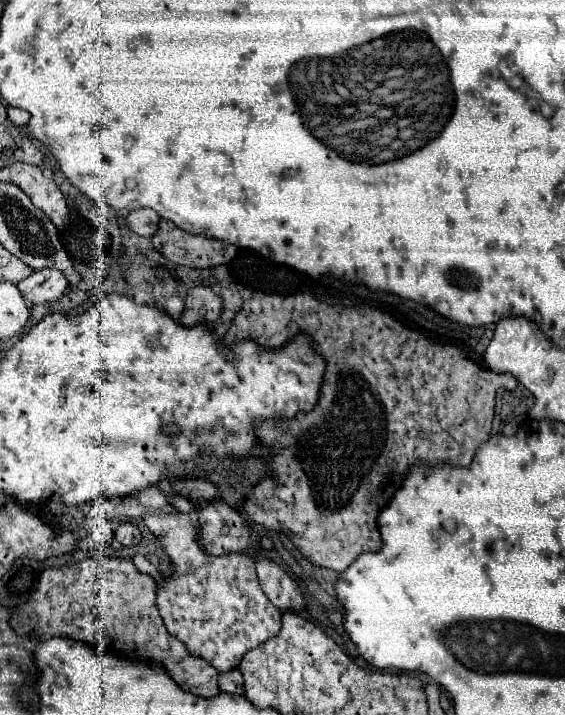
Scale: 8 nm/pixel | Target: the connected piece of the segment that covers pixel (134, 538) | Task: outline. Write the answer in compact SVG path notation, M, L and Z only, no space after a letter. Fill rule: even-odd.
M120 523L118 529L114 531L114 539L120 541L122 545L136 545L140 543L142 535L140 535L140 529L132 523Z

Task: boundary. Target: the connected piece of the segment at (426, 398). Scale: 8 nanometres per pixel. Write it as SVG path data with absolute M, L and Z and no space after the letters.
M254 293L252 299L244 301L242 311L234 317L232 327L226 331L226 335L222 337L224 345L232 347L238 341L244 339L252 339L256 341L260 347L264 349L282 349L292 337L296 337L298 333L306 333L308 337L312 337L312 349L316 351L316 355L320 355L326 361L326 371L324 371L324 379L322 379L322 387L320 387L320 397L318 403L314 405L312 411L308 413L298 413L292 419L266 419L266 421L258 421L254 429L258 445L262 445L264 449L272 447L272 453L266 451L264 457L268 457L270 465L272 465L272 477L270 479L262 479L256 487L252 487L252 491L248 493L248 499L244 501L244 511L246 515L258 523L264 525L266 529L272 531L282 531L290 537L290 541L294 543L294 547L314 565L318 567L326 567L332 571L346 571L350 567L352 561L356 561L356 557L360 553L366 551L376 551L380 549L380 533L378 533L378 525L376 525L376 517L380 513L380 509L392 499L394 491L402 485L408 469L412 465L442 465L442 463L452 463L456 467L470 467L474 453L478 451L478 447L488 439L490 435L490 427L492 427L492 417L494 417L494 399L496 399L496 389L504 387L508 379L514 379L508 373L492 373L488 369L478 367L474 361L470 361L460 349L456 349L454 345L442 345L442 343L434 343L430 339L426 339L422 333L412 331L408 327L404 327L402 323L398 323L394 317L390 317L388 313L382 313L378 309L374 309L372 313L364 313L364 309L342 309L342 307L326 307L326 303L318 301L314 295L310 293L298 293L298 295L290 295L290 297L282 297L282 295L264 295L264 293Z

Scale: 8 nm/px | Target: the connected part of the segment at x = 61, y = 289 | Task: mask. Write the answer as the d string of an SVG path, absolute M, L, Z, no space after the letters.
M42 269L20 281L18 289L32 305L40 305L46 301L58 301L66 293L68 281L56 269Z

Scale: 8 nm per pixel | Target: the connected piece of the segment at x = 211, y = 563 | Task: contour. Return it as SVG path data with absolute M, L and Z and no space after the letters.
M144 515L144 523L160 537L176 571L157 590L157 608L170 635L188 645L188 651L206 659L218 671L238 669L246 651L258 647L280 631L282 613L262 593L254 561L232 553L212 557L198 545L194 515Z

